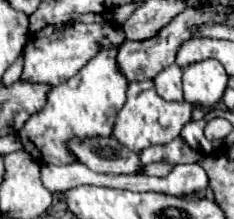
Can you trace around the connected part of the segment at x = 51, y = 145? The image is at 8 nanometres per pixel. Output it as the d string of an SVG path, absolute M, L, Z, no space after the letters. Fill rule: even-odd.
M100 48L98 54L68 82L54 86L46 94L42 110L32 114L20 130L20 142L24 150L40 162L48 164L72 164L76 158L66 150L66 142L72 136L110 136L116 114L126 102L128 80L118 68L116 48Z

